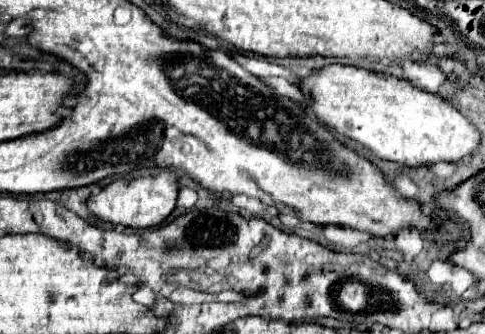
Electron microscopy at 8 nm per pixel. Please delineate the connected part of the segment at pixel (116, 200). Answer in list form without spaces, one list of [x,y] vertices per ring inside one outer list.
[[[165,171],[155,177],[139,177],[139,179],[117,179],[103,187],[97,195],[91,195],[87,199],[87,209],[113,225],[125,225],[125,227],[153,227],[159,225],[169,217],[169,213],[175,209],[177,201],[177,177],[171,171]]]

